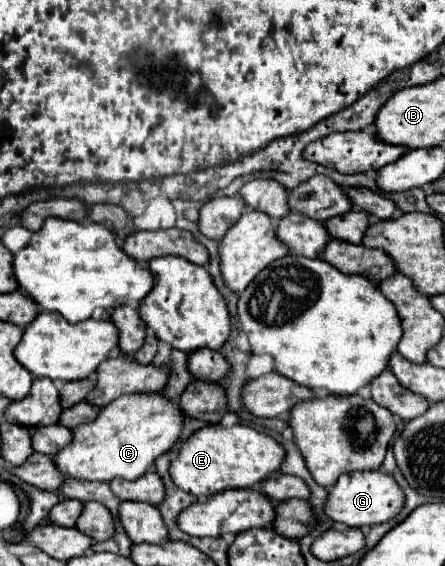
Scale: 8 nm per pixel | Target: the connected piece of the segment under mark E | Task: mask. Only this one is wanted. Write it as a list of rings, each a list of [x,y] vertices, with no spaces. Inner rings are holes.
[[[204,426],[196,430],[178,450],[176,460],[170,462],[170,478],[172,482],[196,496],[198,500],[208,498],[216,492],[230,488],[252,488],[254,484],[268,478],[272,472],[280,468],[284,460],[284,448],[272,440],[270,436],[256,432],[248,426]]]

